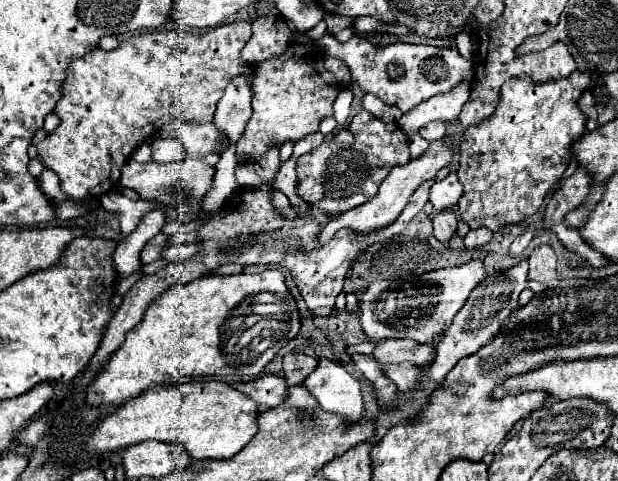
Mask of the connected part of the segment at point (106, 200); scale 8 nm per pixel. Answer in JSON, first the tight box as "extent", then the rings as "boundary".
{"extent":[101,192,159,234],"boundary":[[[107,192],[103,198],[101,198],[101,204],[105,210],[113,212],[119,222],[121,222],[121,232],[123,234],[131,234],[141,218],[145,214],[149,214],[151,210],[159,208],[159,202],[147,202],[147,200],[129,200],[125,196],[117,196],[115,192]]]}

